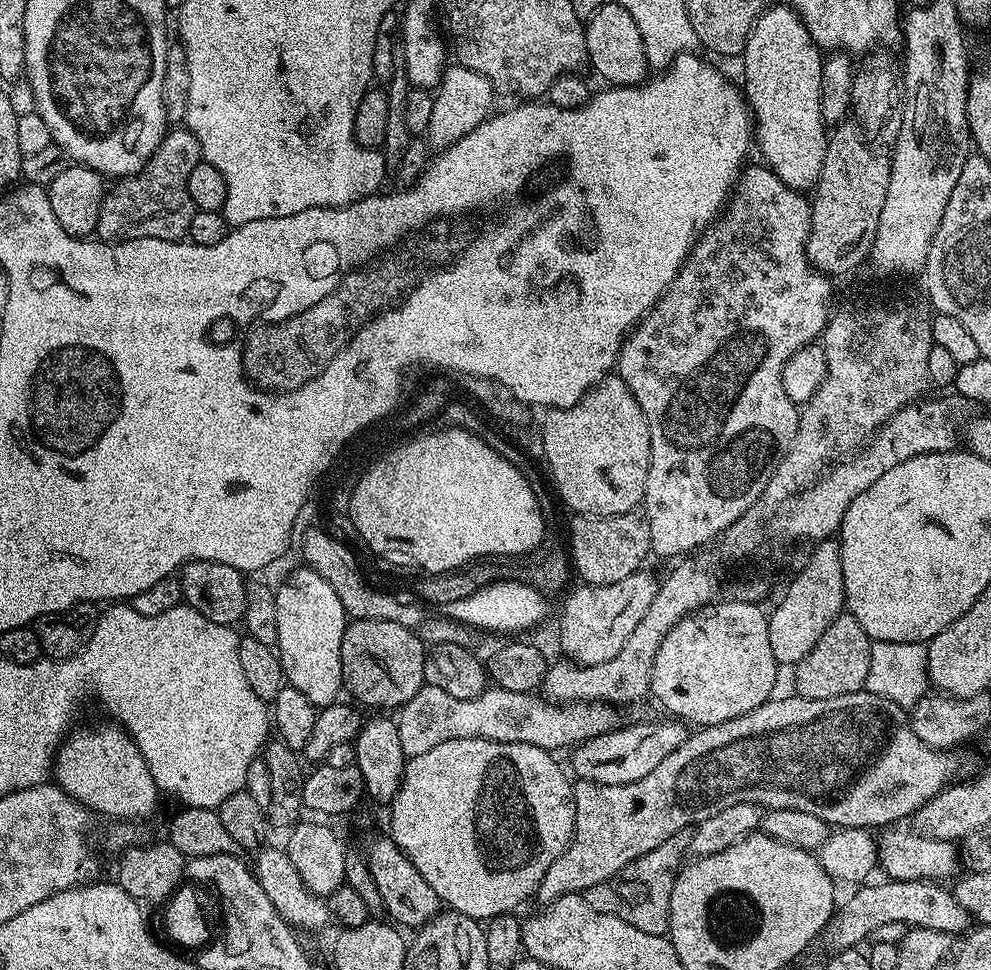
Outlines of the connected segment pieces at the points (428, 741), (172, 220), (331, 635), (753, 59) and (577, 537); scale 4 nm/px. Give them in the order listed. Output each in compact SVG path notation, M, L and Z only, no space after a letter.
M425 684L410 702L400 705L395 722L404 755L411 758L427 754L434 746L442 746L442 742L454 742L454 738L486 738L549 750L571 750L598 734L621 727L622 719L616 712L619 711L613 705L603 702L558 704L536 692L515 692L495 686L485 688L478 698L454 698L446 690L438 690L438 686Z
M176 126L165 132L158 150L142 166L140 172L135 172L132 176L125 176L117 179L116 184L107 189L104 193L102 210L98 210L98 226L95 235L105 242L115 242L118 240L133 240L134 238L162 238L163 240L179 241L187 237L188 227L192 221L194 211L190 202L190 192L186 190L186 181L194 170L202 162L198 138L187 126Z
M300 566L297 572L290 573L288 581L281 588L277 587L275 593L278 610L275 651L279 655L287 687L306 694L317 709L337 703L344 688L340 657L342 634L350 623L342 601L322 574L307 566Z
M777 2L773 8L768 8L761 14L756 25L750 30L748 40L744 44L743 60L742 91L754 117L754 144L757 149L760 147L760 152L764 155L763 163L771 168L774 174L778 174L778 178L782 178L786 186L797 190L815 189L822 174L829 133L822 118L820 105L822 66L825 62L821 48L814 42L814 38L810 38L810 30L806 30L795 8L787 3Z
M633 510L621 516L571 517L572 529L568 532L567 547L570 549L570 564L586 584L613 584L630 578L630 574L645 567L644 559L650 556L650 526L648 519L639 511Z

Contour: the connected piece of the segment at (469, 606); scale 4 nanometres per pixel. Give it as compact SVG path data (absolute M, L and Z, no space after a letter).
M498 580L486 587L482 587L459 601L441 605L440 612L445 619L452 619L467 624L467 626L490 632L504 632L506 634L524 634L546 620L547 595L528 584L518 580Z

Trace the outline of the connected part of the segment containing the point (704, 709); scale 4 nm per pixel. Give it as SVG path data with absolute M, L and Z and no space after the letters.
M743 598L723 600L691 612L676 623L662 638L652 667L650 692L668 711L665 713L700 728L750 714L773 699L776 688L778 665L774 650L770 650L765 609Z

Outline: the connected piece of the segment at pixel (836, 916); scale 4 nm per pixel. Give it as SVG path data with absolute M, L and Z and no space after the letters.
M885 879L884 884L872 884L860 886L848 901L841 903L833 912L831 918L826 922L822 933L825 953L835 954L844 952L848 948L855 948L863 945L863 940L867 941L874 934L878 926L885 926L888 922L902 922L916 930L926 932L947 932L949 934L964 934L969 931L970 917L968 911L956 900L955 891L944 889L945 885L931 880L889 880Z

